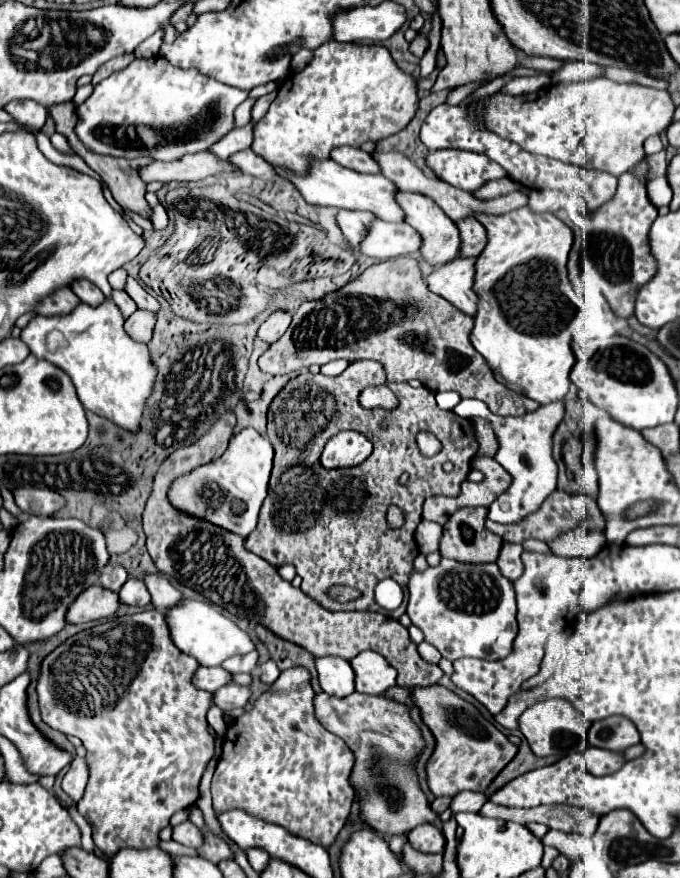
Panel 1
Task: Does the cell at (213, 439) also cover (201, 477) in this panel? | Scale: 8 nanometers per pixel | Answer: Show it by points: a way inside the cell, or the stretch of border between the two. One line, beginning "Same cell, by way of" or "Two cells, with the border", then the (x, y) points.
Two cells, with the border (233, 433), (232, 439), (229, 441), (228, 447), (222, 456), (201, 465), (191, 472), (178, 476), (170, 484), (167, 493), (168, 499)

